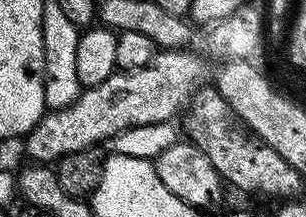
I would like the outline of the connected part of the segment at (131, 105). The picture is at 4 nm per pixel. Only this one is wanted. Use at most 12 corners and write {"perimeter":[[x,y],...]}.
{"perimeter":[[162,49],[49,110],[24,135],[53,164],[126,130],[173,122],[206,81]]}

